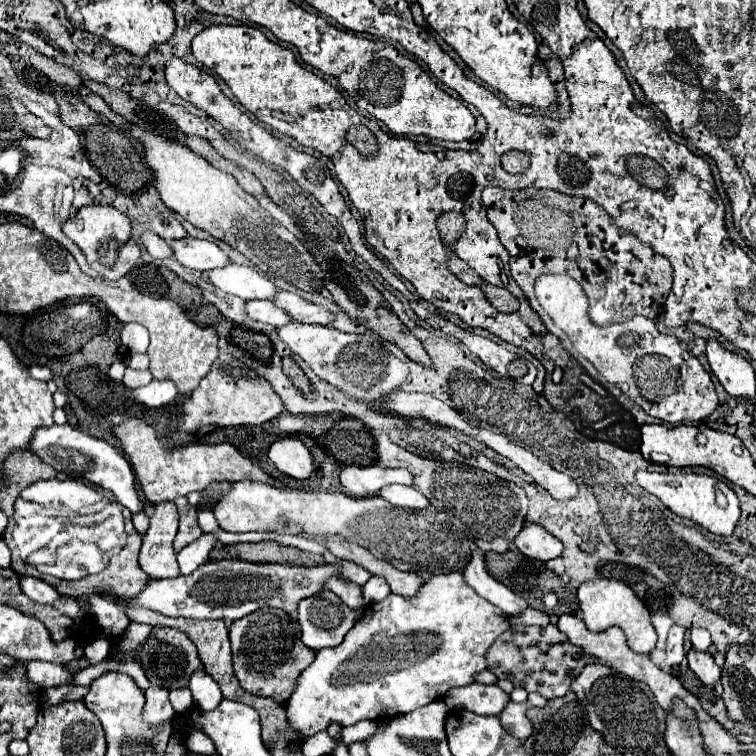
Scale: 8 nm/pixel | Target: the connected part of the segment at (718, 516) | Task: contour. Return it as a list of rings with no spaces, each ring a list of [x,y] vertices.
[[[636,472],[638,484],[654,494],[666,508],[674,514],[694,520],[704,530],[720,536],[732,536],[734,528],[740,518],[740,506],[734,490],[714,476],[700,476],[700,474],[660,474],[660,472]]]

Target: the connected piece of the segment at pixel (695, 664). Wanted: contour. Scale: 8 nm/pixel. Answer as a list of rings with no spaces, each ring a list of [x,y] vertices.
[[[690,650],[688,652],[688,666],[704,686],[714,690],[716,684],[720,682],[720,666],[716,666],[714,658],[708,652]]]

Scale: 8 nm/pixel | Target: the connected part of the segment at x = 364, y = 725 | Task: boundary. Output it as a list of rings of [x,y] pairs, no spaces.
[[[364,720],[364,722],[358,722],[358,724],[354,724],[354,726],[342,728],[342,730],[340,730],[340,740],[342,740],[344,744],[362,742],[362,740],[366,740],[374,730],[376,730],[376,722]]]

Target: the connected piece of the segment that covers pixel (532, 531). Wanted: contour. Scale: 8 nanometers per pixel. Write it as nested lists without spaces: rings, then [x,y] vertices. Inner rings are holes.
[[[540,524],[524,526],[514,538],[514,546],[528,558],[548,562],[562,554],[562,542],[548,534]]]

